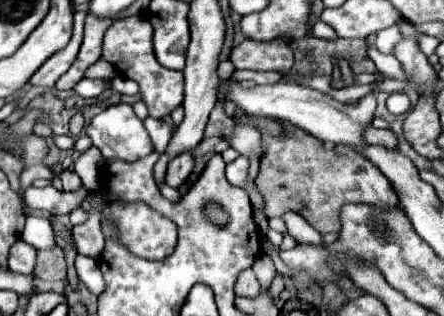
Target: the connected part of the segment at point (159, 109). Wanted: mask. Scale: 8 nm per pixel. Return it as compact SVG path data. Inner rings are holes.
M142 17L118 19L112 23L112 27L104 35L102 57L110 61L120 75L140 85L140 97L148 107L148 115L154 119L164 119L184 101L184 77L180 71L170 71L156 61L152 35L154 35L154 29L148 19L142 19Z

